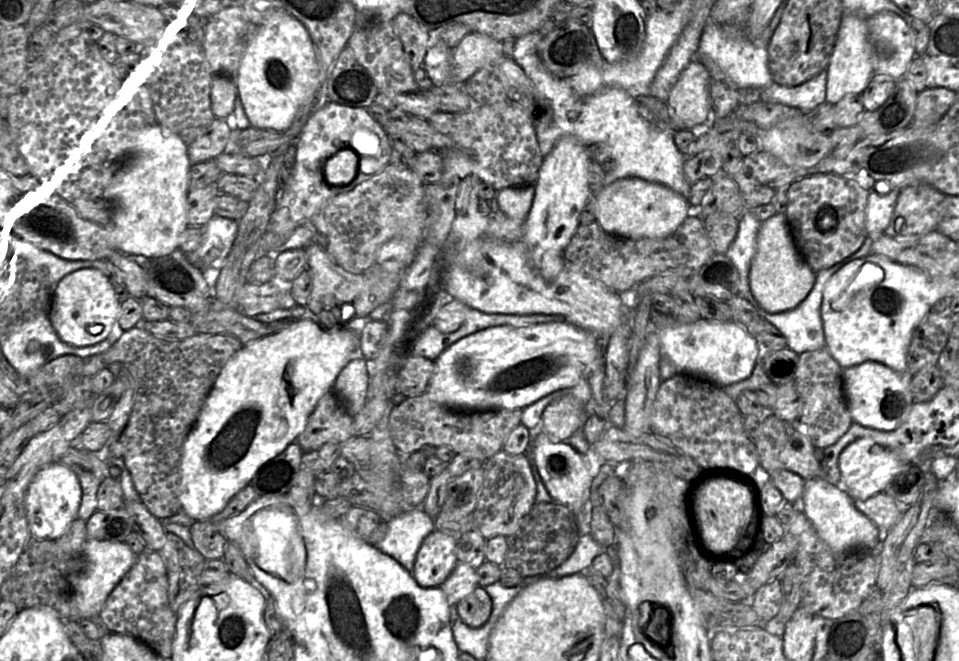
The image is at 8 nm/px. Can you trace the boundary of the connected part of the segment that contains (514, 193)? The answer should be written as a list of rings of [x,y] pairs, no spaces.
[[[534,184],[522,187],[509,187],[496,193],[496,201],[499,209],[507,216],[524,221],[531,209],[534,194]]]

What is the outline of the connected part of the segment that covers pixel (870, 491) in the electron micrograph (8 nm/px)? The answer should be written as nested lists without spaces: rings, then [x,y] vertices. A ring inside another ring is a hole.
[[[860,438],[851,444],[849,444],[840,454],[839,457],[839,468],[840,468],[840,473],[841,473],[841,485],[846,489],[846,491],[849,493],[849,495],[853,499],[859,499],[859,500],[866,500],[868,498],[871,498],[879,493],[883,493],[886,491],[888,485],[891,483],[891,481],[894,479],[894,477],[902,470],[902,466],[904,464],[909,464],[909,463],[904,463],[902,459],[896,454],[891,452],[890,450],[882,447],[878,443],[876,443],[873,439],[871,438]]]

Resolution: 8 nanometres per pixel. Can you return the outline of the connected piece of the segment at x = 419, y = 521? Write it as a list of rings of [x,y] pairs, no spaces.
[[[422,508],[410,509],[388,522],[387,532],[376,548],[394,558],[414,576],[417,553],[423,541],[434,531],[434,518]]]

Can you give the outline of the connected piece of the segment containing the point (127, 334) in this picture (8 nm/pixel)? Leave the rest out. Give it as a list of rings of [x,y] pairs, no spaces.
[[[141,326],[125,330],[112,348],[103,357],[106,360],[106,367],[113,363],[126,365],[132,362],[150,340],[146,330]]]

